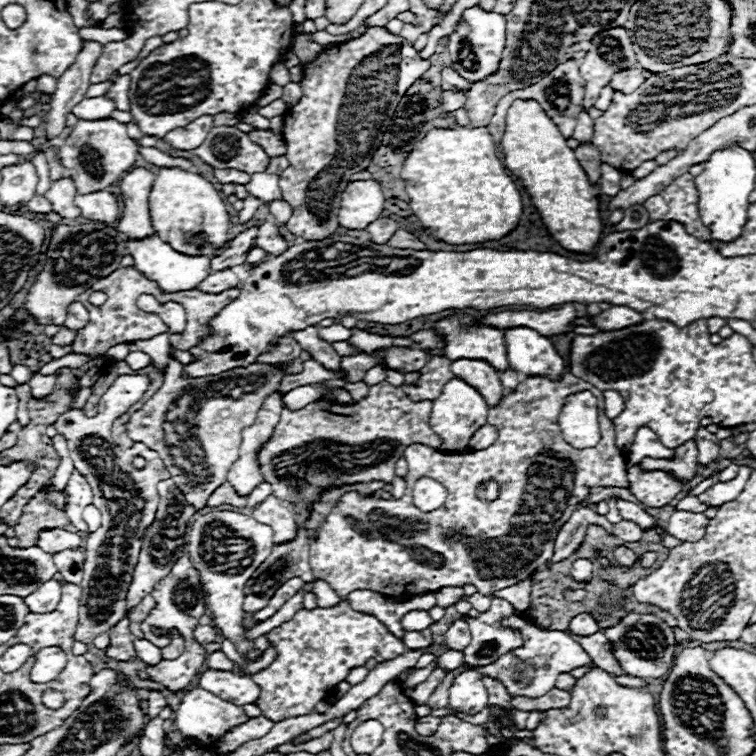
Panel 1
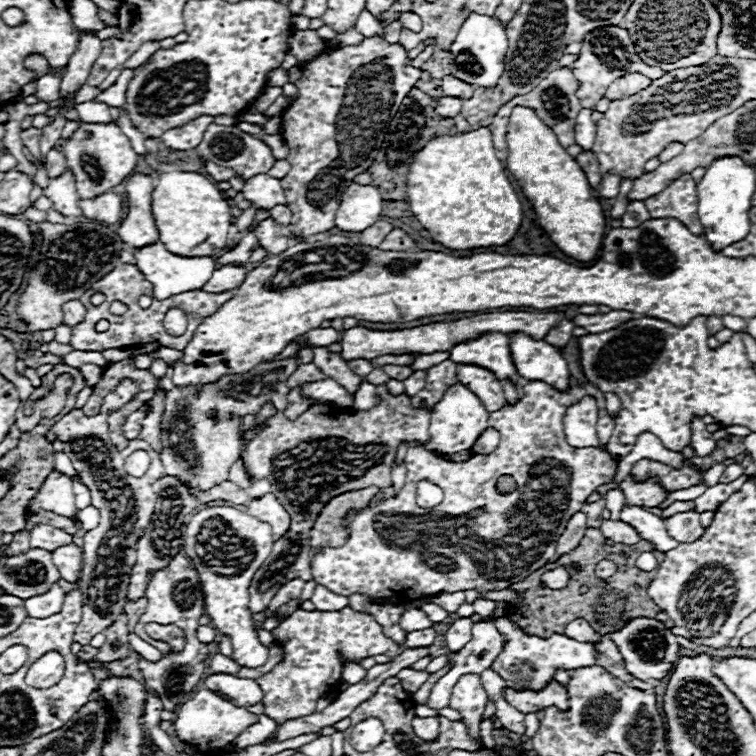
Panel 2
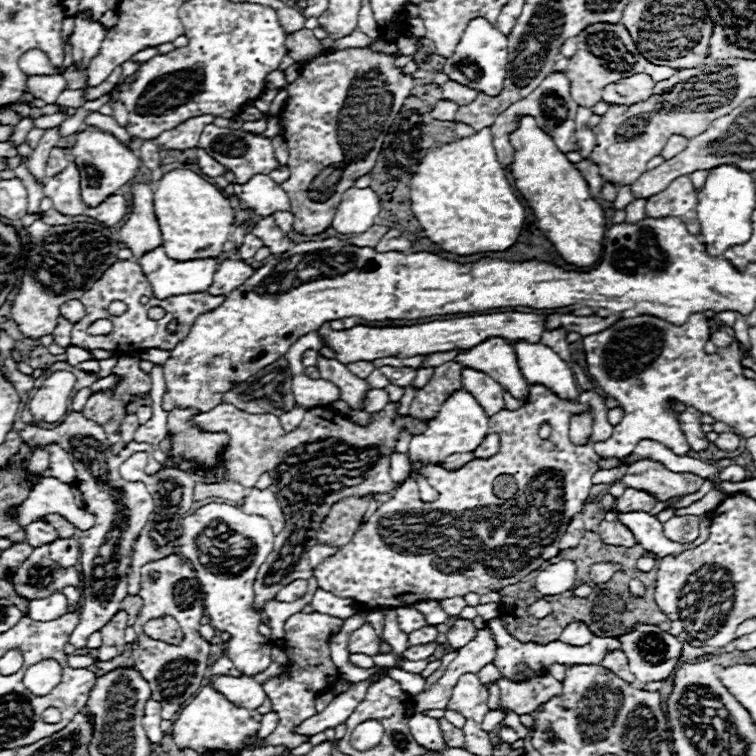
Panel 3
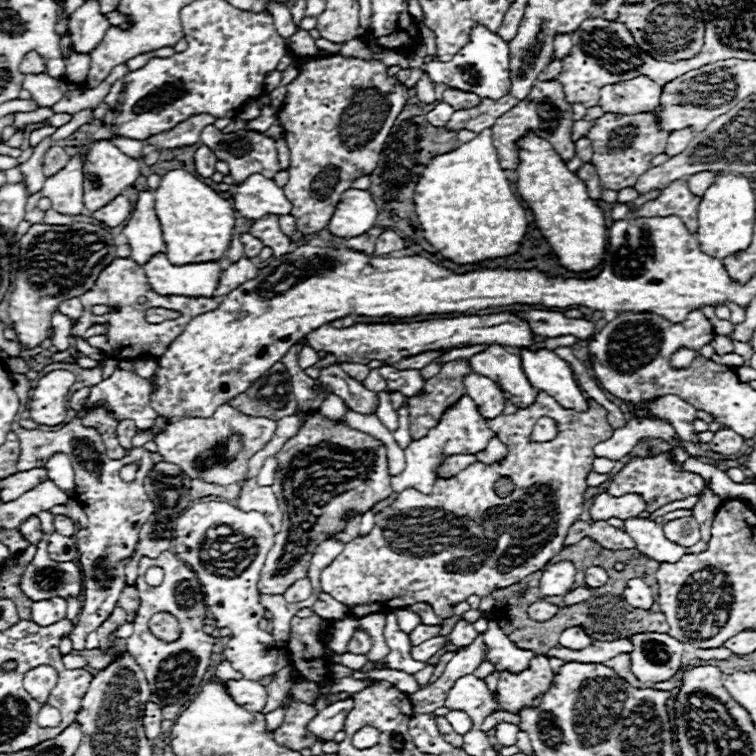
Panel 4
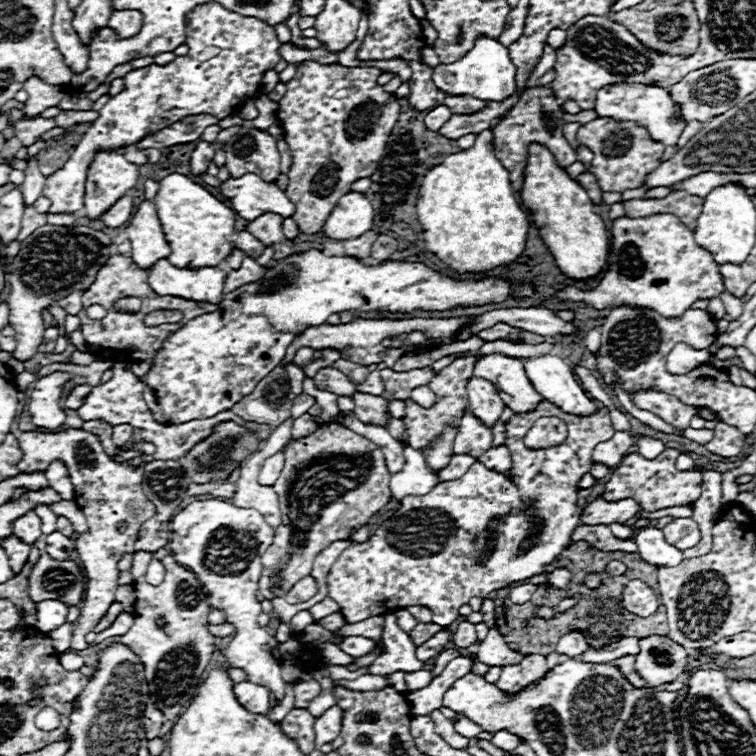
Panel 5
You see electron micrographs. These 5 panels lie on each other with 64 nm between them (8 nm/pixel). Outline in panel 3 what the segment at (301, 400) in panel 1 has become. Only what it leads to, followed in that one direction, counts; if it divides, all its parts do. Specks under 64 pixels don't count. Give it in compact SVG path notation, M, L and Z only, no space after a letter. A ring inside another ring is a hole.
M294 408L292 412L288 412L288 414L282 414L280 416L280 424L282 424L282 428L286 430L286 432L292 432L300 422L302 422L302 418L304 418L304 408Z

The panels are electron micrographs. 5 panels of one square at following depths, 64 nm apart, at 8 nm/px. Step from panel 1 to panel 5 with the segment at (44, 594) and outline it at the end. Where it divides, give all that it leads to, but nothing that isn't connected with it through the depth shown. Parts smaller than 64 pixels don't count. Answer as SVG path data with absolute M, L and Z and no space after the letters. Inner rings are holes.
M44 600L36 606L36 618L38 618L36 628L40 632L52 632L66 622L66 614L68 606L62 604L60 600Z

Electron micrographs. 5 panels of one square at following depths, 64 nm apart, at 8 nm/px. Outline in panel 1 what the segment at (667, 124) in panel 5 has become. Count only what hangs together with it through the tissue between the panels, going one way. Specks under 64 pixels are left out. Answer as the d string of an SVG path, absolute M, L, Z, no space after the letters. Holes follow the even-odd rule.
M630 68L630 70L622 70L622 72L614 74L610 86L612 86L614 90L618 90L618 92L630 94L630 92L634 92L636 88L640 88L644 80L646 80L646 78L642 76L642 72L640 72L638 68Z

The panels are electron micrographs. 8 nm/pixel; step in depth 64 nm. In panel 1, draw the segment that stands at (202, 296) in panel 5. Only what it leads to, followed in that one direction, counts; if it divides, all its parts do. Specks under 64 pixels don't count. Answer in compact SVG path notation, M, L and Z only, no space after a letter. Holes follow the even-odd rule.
M158 236L140 240L140 242L128 242L128 252L134 258L134 268L138 268L138 272L142 272L146 278L154 280L162 292L194 290L210 274L210 258L208 256L186 256L186 254L174 252L170 248L170 244L162 242Z

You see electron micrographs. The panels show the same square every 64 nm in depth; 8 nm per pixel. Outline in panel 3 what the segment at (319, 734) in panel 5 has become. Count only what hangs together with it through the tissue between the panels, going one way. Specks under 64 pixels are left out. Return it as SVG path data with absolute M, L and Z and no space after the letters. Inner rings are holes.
M374 676L372 680L366 680L366 682L360 682L356 684L352 690L344 692L344 694L338 694L322 712L318 712L316 716L312 716L310 720L304 720L296 732L298 734L306 734L306 736L314 736L318 732L324 732L328 728L336 728L338 724L344 724L346 718L350 716L350 712L354 712L356 704L362 702L362 696L366 694L366 688L370 686L370 682L374 680L380 680L380 676Z

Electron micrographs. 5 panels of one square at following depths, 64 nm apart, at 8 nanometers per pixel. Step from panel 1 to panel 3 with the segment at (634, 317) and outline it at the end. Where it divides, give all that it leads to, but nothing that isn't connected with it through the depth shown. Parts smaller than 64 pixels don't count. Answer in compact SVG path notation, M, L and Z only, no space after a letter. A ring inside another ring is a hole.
M548 314L546 330L556 330L564 328L568 332L578 332L582 338L602 332L610 324L614 324L622 316L610 316L610 318L600 318L600 316L572 316L572 314Z

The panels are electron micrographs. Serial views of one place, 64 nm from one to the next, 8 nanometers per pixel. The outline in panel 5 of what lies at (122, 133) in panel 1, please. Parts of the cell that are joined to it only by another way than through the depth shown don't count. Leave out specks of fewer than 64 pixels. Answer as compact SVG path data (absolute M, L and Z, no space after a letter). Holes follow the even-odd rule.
M98 152L86 178L84 210L90 220L98 220L138 182L138 168L118 152Z

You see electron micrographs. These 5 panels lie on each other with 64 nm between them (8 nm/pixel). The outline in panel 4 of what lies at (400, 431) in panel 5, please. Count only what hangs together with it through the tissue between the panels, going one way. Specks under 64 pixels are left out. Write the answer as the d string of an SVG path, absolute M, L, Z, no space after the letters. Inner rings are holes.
M380 392L380 394L378 394L378 402L380 402L380 404L378 404L378 410L376 410L378 418L382 420L382 424L384 424L390 432L396 432L396 430L398 430L398 416L396 416L392 404L390 404L390 394L388 394L388 392Z

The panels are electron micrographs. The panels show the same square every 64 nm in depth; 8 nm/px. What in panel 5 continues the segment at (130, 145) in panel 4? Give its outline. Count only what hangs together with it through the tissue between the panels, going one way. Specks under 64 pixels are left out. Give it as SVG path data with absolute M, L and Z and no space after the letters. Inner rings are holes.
M134 146L124 148L124 156L126 156L126 160L130 160L130 162L136 164L136 166L144 166L144 164L148 164L148 158L146 158L142 152L138 152Z

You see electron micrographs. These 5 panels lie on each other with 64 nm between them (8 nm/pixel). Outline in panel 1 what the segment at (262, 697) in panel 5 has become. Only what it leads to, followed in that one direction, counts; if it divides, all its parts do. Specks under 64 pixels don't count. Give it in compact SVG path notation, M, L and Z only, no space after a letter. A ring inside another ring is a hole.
M206 670L200 676L198 686L238 706L254 704L260 696L260 688L252 678L238 676L234 672L222 672L222 670Z

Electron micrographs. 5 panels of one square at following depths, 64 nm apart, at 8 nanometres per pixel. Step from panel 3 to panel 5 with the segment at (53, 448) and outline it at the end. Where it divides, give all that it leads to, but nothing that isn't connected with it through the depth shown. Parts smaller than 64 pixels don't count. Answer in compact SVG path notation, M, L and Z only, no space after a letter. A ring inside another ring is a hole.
M54 462L54 464L46 470L46 478L48 478L50 486L60 494L62 500L74 500L74 488L72 488L68 470L66 470L60 462Z

